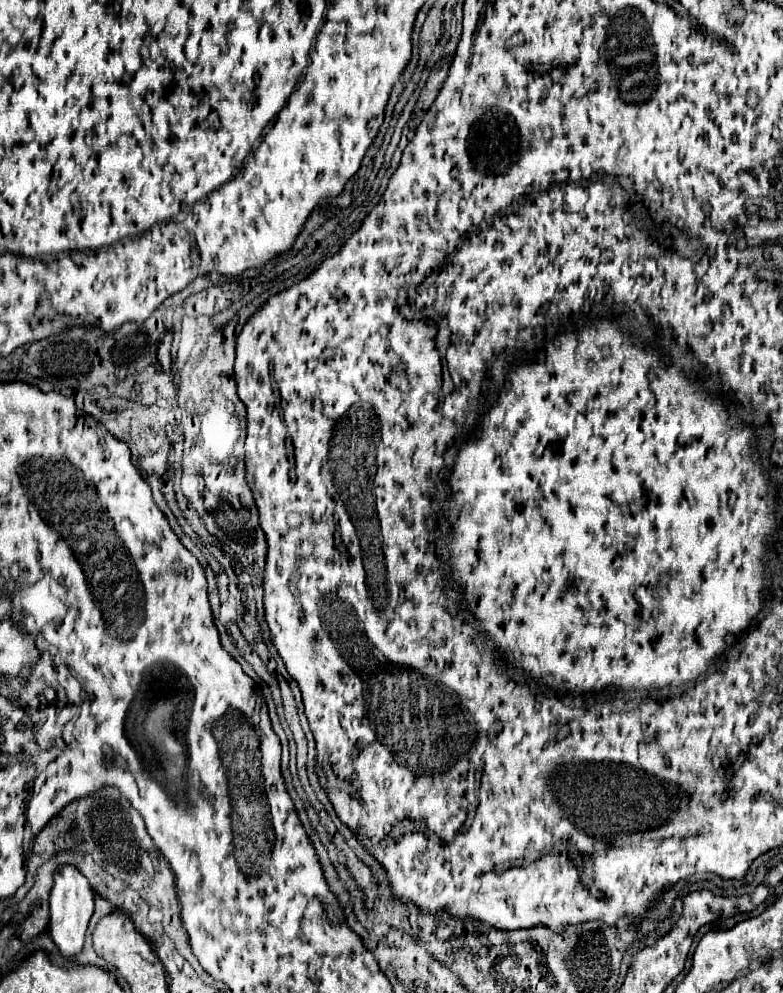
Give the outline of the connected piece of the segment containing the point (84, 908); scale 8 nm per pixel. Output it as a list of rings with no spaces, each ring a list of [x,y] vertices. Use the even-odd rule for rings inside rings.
[[[59,866],[53,874],[53,888],[49,896],[51,906],[51,920],[49,920],[49,934],[61,954],[75,956],[81,952],[85,942],[85,930],[93,916],[93,898],[95,892],[89,884],[89,880],[75,868],[75,866]]]

